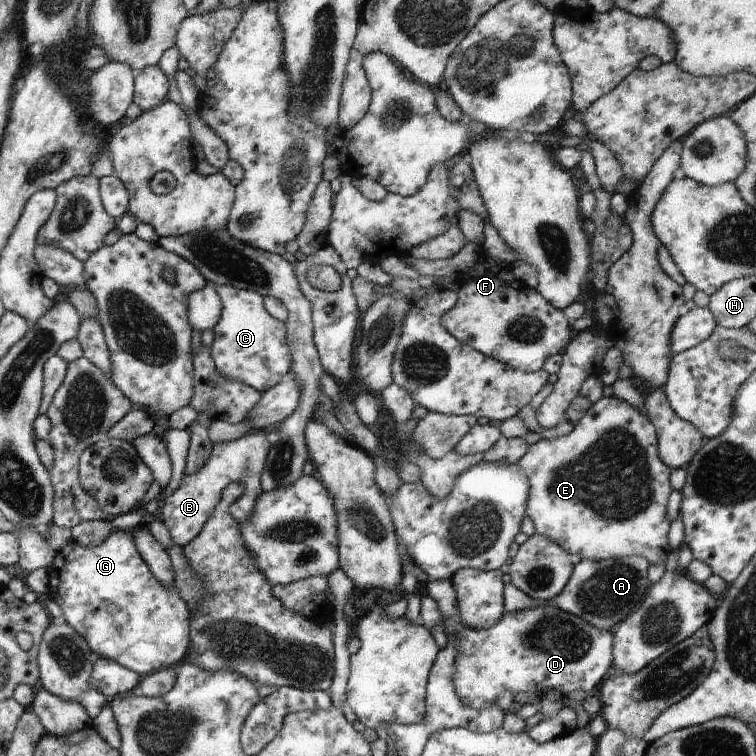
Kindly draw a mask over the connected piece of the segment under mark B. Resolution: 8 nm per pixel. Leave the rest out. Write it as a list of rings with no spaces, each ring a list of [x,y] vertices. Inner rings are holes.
[[[271,430],[250,431],[238,440],[217,442],[212,444],[210,458],[206,460],[204,466],[200,466],[196,472],[188,472],[182,477],[179,487],[174,490],[171,496],[165,500],[162,513],[159,516],[161,522],[168,528],[174,545],[182,548],[190,544],[198,534],[200,534],[204,524],[210,520],[214,508],[220,503],[222,491],[230,483],[242,483],[244,492],[238,500],[230,504],[229,512],[236,524],[244,524],[254,516],[254,506],[258,496],[262,494],[261,475],[268,452],[272,448]]]

